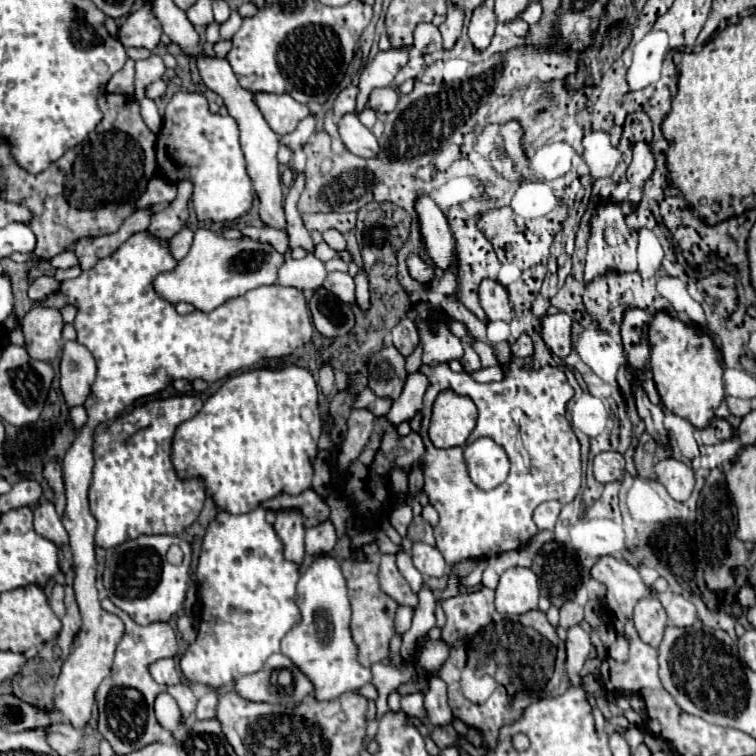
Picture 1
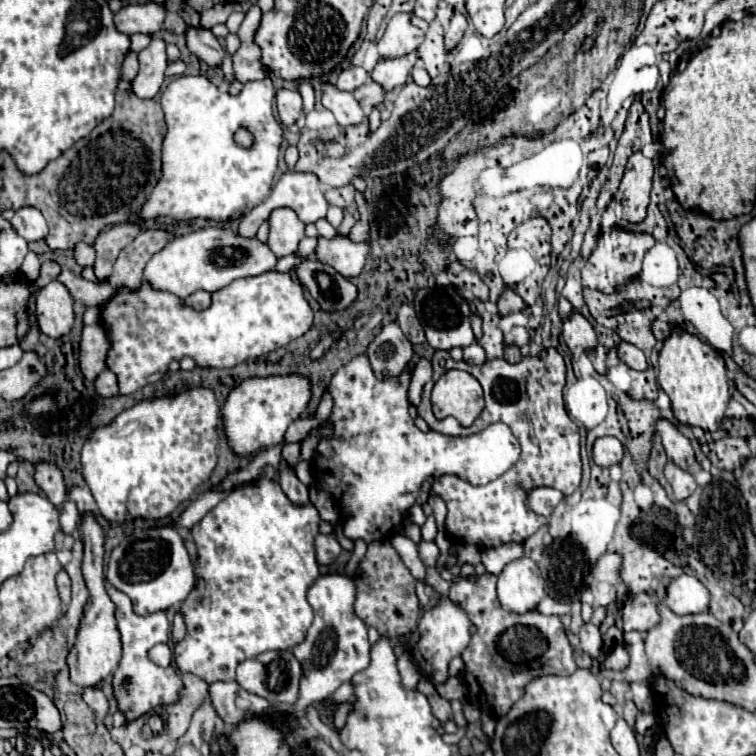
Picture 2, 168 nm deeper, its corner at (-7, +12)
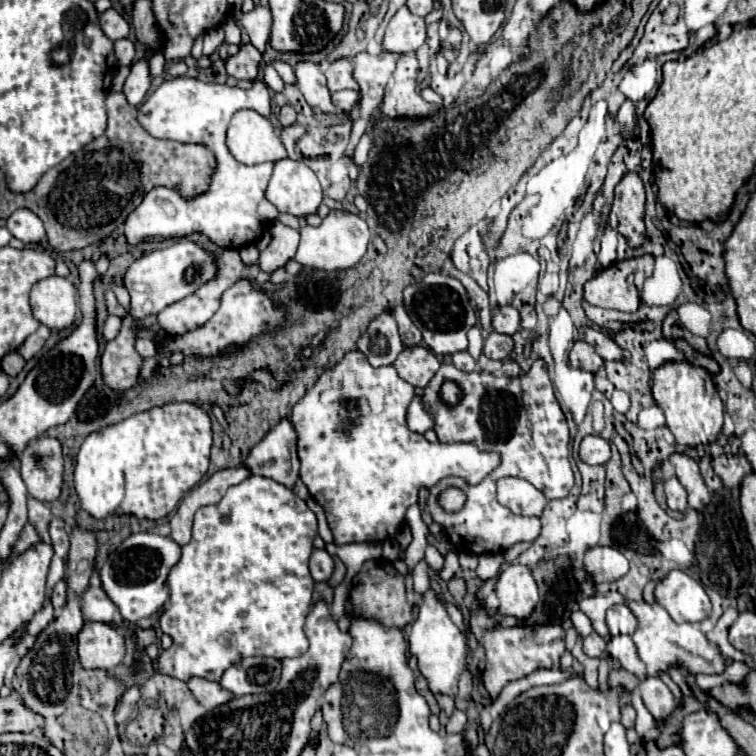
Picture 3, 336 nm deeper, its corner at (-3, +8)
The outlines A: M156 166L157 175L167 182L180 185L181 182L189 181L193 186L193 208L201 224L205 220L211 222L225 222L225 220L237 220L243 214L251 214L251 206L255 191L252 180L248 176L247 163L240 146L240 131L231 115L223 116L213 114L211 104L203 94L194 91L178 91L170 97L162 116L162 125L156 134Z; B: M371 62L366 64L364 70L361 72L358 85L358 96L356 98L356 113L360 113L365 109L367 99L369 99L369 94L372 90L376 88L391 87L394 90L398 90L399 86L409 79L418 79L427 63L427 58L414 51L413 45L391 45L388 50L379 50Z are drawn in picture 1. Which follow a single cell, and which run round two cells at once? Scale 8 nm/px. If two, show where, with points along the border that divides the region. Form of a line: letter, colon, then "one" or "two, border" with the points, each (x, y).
A: one
B: two, border (414, 51), (408, 57), (406, 64), (394, 76), (390, 86)

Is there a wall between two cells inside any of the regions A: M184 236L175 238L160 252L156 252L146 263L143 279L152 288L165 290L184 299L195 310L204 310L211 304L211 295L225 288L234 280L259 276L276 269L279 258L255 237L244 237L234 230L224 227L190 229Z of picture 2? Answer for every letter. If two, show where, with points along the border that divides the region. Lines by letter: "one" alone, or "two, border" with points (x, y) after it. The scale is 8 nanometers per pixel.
A: two, border (211, 294), (205, 290), (197, 290), (184, 299)

